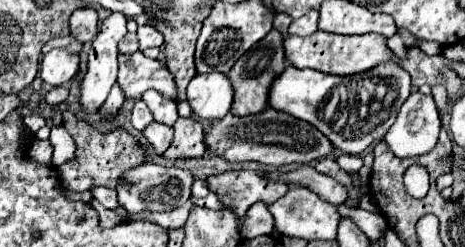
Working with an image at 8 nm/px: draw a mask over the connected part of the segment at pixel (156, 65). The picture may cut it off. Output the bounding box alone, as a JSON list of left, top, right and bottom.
[117,51,175,99]

